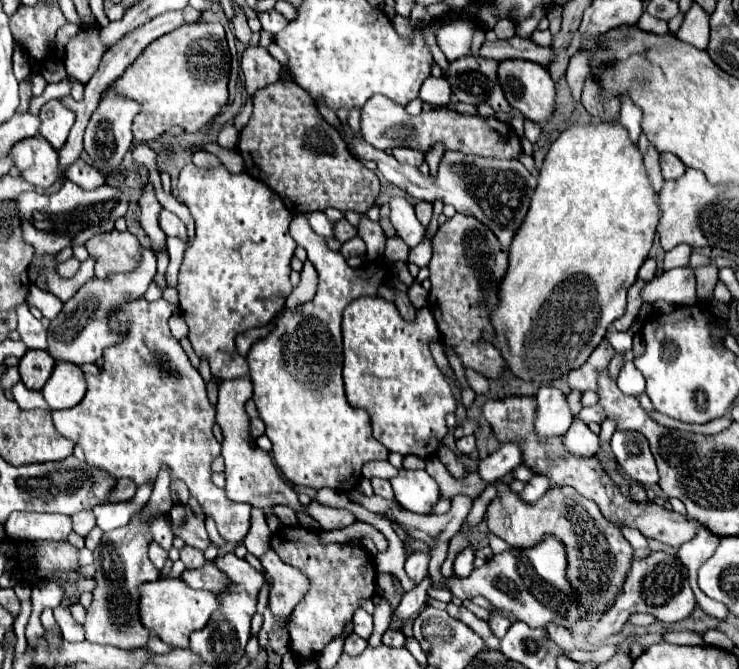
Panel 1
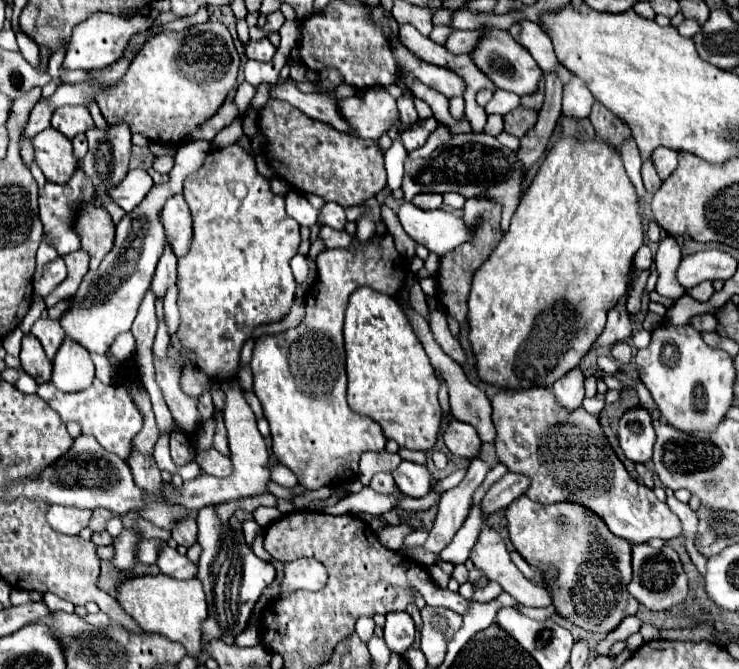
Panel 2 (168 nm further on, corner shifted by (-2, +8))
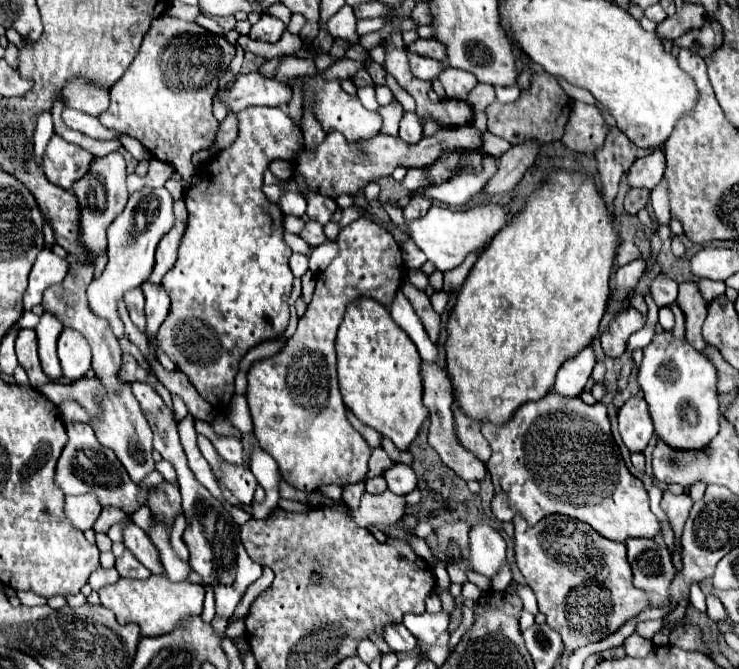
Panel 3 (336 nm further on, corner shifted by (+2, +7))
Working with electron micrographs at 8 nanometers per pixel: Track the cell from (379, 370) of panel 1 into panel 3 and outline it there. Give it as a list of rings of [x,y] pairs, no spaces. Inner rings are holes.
[[[363,297],[347,307],[335,351],[339,389],[345,405],[361,423],[389,437],[401,451],[407,449],[429,415],[421,401],[421,357],[409,335],[393,321],[387,307]]]

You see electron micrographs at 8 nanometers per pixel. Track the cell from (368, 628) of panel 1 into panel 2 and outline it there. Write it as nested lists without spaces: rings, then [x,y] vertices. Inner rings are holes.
[[[361,616],[361,618],[357,620],[357,628],[355,628],[355,632],[359,634],[359,638],[361,638],[363,642],[369,642],[369,638],[373,636],[373,630],[375,630],[375,622],[373,622],[373,618],[369,618],[369,616]]]

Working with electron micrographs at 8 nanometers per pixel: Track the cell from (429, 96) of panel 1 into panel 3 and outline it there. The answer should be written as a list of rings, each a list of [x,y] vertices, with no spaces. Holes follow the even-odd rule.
[[[447,67],[441,75],[439,75],[443,87],[445,87],[445,93],[449,99],[467,99],[467,95],[471,93],[471,89],[479,83],[477,77],[473,73],[467,73],[463,69],[453,69],[453,67]]]

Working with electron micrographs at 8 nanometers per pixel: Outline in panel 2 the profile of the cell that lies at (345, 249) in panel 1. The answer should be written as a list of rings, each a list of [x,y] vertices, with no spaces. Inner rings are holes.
[[[323,226],[319,236],[325,240],[325,246],[327,248],[349,248],[351,242],[353,242],[353,236],[349,236],[345,230],[333,230],[333,228],[327,228]]]

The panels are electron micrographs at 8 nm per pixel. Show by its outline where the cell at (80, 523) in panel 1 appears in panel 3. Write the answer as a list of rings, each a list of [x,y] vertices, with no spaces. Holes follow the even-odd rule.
[[[105,507],[105,509],[101,511],[97,523],[93,525],[93,531],[95,531],[95,533],[107,533],[107,529],[109,529],[111,525],[123,521],[125,517],[127,517],[127,513],[123,513],[121,509],[107,509],[107,507]]]

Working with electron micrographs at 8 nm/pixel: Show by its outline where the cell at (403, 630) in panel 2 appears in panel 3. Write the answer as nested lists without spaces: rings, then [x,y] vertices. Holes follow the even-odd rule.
[[[395,623],[395,625],[387,625],[385,627],[385,633],[383,633],[383,639],[385,643],[395,651],[413,651],[417,647],[417,639],[405,629],[405,625],[401,623]]]

